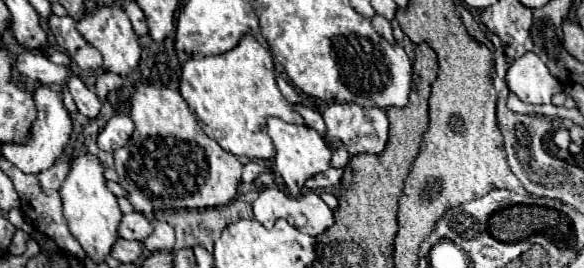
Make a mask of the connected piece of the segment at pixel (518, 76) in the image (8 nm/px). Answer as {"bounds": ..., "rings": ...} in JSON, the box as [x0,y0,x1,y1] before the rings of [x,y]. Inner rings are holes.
{"bounds":[507,53,563,105],"rings":[[[525,53],[511,63],[507,71],[507,87],[529,105],[551,103],[551,97],[563,91],[563,85],[549,73],[547,65],[535,53]]]}

